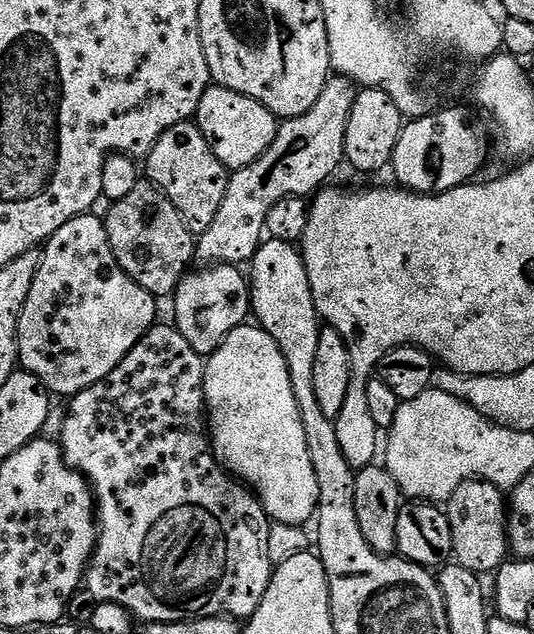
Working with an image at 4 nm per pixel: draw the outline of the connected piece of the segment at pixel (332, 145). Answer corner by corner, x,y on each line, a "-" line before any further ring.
331,76
324,83
324,91
320,91
320,99
316,99
304,115
279,124
272,147
268,147
256,163
230,173
228,191
224,191
224,203
220,203
216,219
212,219
212,227
197,238
196,257
199,262
245,266
264,240
268,211
272,211
272,207
285,197
309,198
329,182
326,180
337,171
338,164
343,164
346,156
344,135
357,94
358,89
350,78

